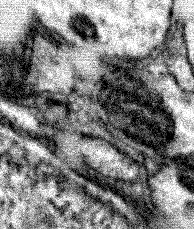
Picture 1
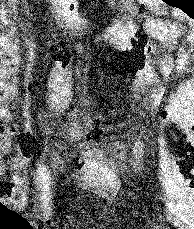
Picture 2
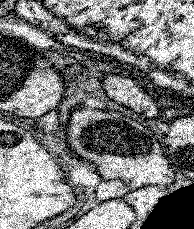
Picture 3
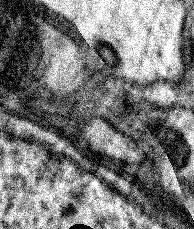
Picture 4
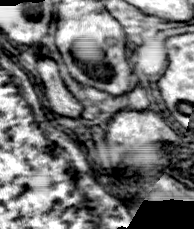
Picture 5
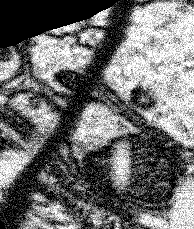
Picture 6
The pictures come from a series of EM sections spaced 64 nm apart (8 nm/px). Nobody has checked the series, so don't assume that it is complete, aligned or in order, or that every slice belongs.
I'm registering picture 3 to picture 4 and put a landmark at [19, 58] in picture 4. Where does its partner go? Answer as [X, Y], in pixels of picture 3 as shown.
[19, 74]

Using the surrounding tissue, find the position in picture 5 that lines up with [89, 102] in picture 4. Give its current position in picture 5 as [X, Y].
[105, 115]

